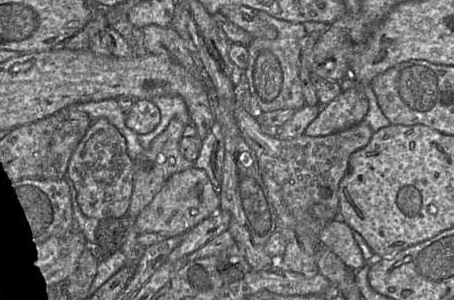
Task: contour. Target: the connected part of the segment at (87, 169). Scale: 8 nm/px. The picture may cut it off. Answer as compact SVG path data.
M104 118L93 121L75 148L66 174L75 189L77 204L86 217L104 220L127 215L133 191L133 164L121 133Z

